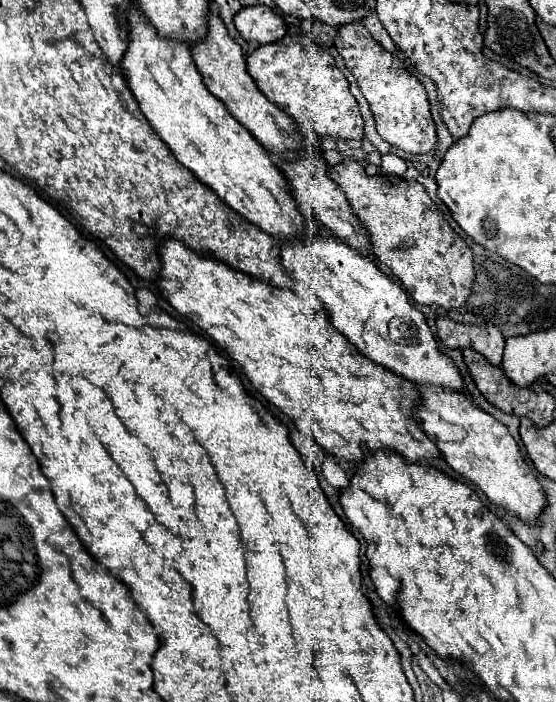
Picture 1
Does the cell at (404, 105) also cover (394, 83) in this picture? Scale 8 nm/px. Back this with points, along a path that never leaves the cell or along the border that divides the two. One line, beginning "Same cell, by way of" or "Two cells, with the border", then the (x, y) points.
Same cell, by way of (398, 94)

